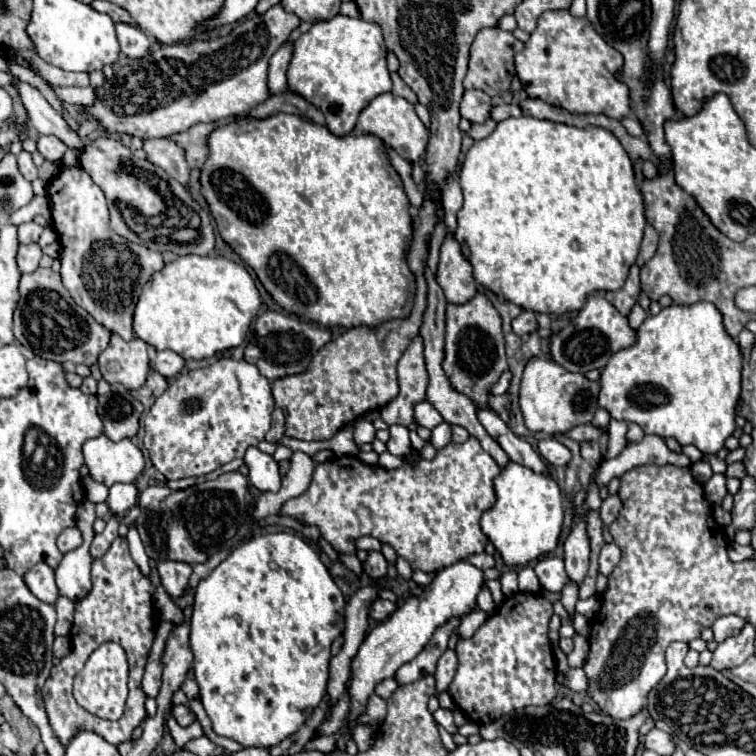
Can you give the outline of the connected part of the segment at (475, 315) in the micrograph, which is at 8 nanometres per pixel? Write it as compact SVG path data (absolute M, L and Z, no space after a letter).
M476 294L470 302L446 308L446 356L442 368L450 378L452 386L472 398L476 406L486 406L486 396L490 386L500 378L508 368L506 362L506 344L502 336L502 320L486 294Z

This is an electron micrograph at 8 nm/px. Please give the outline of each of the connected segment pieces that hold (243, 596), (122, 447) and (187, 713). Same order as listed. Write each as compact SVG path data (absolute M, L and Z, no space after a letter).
M274 532L274 534L260 534L250 538L248 542L240 544L224 562L216 566L216 570L198 582L196 588L196 600L194 600L194 612L190 622L190 650L194 654L194 678L200 686L200 700L204 704L204 710L212 722L212 730L218 736L226 736L242 744L244 748L256 746L256 748L272 748L280 744L284 738L298 732L298 728L306 722L306 718L312 714L312 710L322 702L326 694L326 682L328 682L328 662L332 658L330 646L336 636L344 630L344 596L334 584L330 572L322 564L316 550L312 550L300 536L290 532Z
M104 434L84 444L84 458L90 476L106 486L116 482L136 482L144 470L144 454L130 440L112 442Z
M174 706L172 708L172 716L176 718L176 722L180 726L190 726L196 720L196 716L192 714L192 710L188 706Z

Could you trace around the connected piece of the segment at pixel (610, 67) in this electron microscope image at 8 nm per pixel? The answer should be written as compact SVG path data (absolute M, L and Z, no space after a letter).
M570 10L544 12L514 62L516 76L530 98L540 98L572 114L606 114L616 120L630 116L630 88L618 78L624 58L606 44L588 18L574 18Z

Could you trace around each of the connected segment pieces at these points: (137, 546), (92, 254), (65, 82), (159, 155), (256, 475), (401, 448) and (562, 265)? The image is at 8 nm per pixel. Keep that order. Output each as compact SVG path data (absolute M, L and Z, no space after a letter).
M130 528L128 530L128 542L130 542L130 552L132 552L132 558L134 562L140 566L140 570L148 576L150 574L150 566L148 566L148 556L144 552L144 546L140 542L140 536L138 536L138 530L136 528Z
M66 166L48 184L54 230L62 244L62 284L96 322L126 340L134 338L132 316L142 286L154 270L164 266L162 254L118 236L108 224L108 206L102 190L80 166Z
M34 50L34 62L38 62L38 70L42 70L42 78L46 82L50 82L52 86L86 86L88 84L88 74L58 70L58 68L42 62L42 58L38 58L36 50Z
M156 138L156 140L146 140L144 150L148 154L148 160L162 170L166 170L172 178L182 182L182 186L188 186L190 178L190 168L188 162L184 160L182 148L176 142L170 142L166 138Z
M248 448L244 454L244 464L248 466L248 480L260 492L264 490L278 490L280 486L280 472L278 462L270 456L260 452L258 448Z
M392 426L386 443L388 452L400 457L406 456L412 449L409 432L406 426Z
M520 116L520 118L508 118L496 124L494 132L488 138L476 140L472 148L466 152L464 164L460 168L460 186L464 194L464 204L458 210L458 230L456 230L456 240L466 246L468 250L468 260L474 268L474 278L480 282L486 290L492 290L494 294L500 294L518 304L524 310L534 310L534 312L546 312L546 314L566 314L566 312L576 312L584 306L586 298L596 292L596 290L618 290L622 282L628 276L630 266L636 262L638 248L642 242L646 218L642 210L642 194L634 178L634 166L632 160L628 158L626 150L618 142L614 134L610 134L604 128L598 126L586 126L586 128L576 128L576 126L566 126L550 120L536 120L532 116Z

